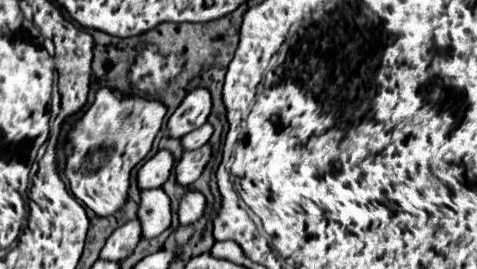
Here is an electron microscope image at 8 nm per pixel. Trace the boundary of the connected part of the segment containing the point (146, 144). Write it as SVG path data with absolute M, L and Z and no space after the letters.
M102 87L96 91L96 101L92 107L82 115L78 123L72 125L68 133L68 141L64 143L66 153L66 169L64 175L70 181L70 189L76 199L80 199L86 207L90 207L100 217L110 217L120 211L128 201L128 187L130 187L130 173L132 169L150 153L158 131L162 129L164 117L168 109L162 101L148 101L140 95L122 95L112 87Z

